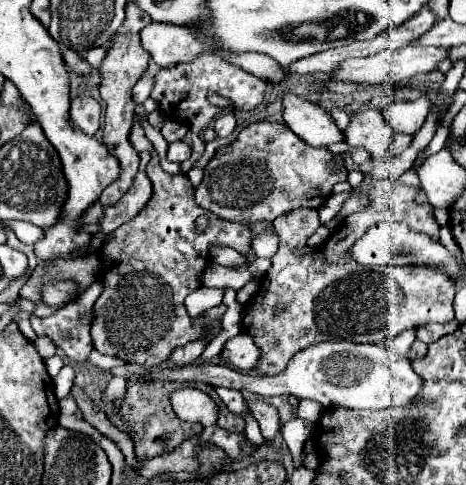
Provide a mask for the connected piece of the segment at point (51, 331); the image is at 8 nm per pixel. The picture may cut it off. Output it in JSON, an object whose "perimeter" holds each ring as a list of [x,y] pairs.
{"perimeter":[[[96,278],[92,282],[92,286],[84,294],[80,294],[80,298],[76,298],[76,302],[72,302],[72,306],[66,306],[64,310],[58,310],[56,314],[46,316],[46,318],[32,316],[30,324],[32,324],[34,332],[36,332],[36,336],[48,336],[58,348],[64,350],[64,354],[70,360],[74,360],[74,362],[86,362],[88,356],[90,356],[90,352],[94,350],[94,346],[92,346],[92,338],[90,338],[90,328],[84,326],[84,320],[90,320],[88,314],[90,314],[94,302],[98,300],[98,294],[102,294],[102,290],[104,290],[104,280]]]}

